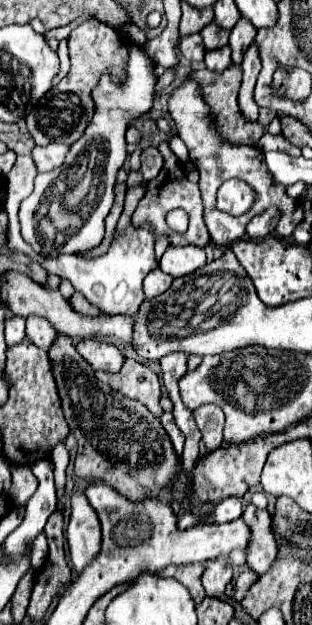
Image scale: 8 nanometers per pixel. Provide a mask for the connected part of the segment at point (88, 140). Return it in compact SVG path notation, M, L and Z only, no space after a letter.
M134 42L128 44L126 74L118 80L106 70L92 90L94 116L86 126L80 140L70 146L62 168L38 174L34 180L34 192L20 202L20 232L22 238L40 256L80 254L100 246L104 238L104 220L114 204L116 174L124 166L126 152L126 130L134 118L150 112L156 94L156 62L144 46Z

